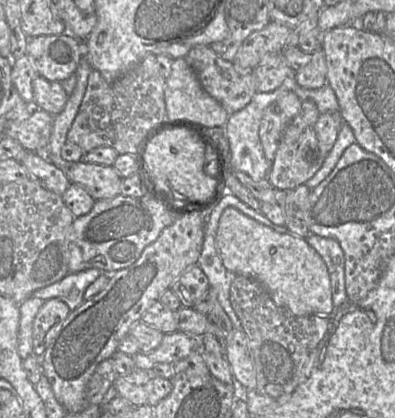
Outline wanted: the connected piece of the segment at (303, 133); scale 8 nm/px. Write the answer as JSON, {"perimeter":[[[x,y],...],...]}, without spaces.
{"perimeter":[[[303,101],[300,112],[284,130],[267,175],[267,180],[276,188],[288,190],[305,184],[322,167],[336,140],[327,149],[327,145],[314,131],[314,123],[318,122],[320,116],[321,113],[313,101]]]}

